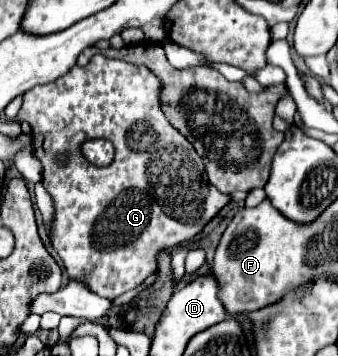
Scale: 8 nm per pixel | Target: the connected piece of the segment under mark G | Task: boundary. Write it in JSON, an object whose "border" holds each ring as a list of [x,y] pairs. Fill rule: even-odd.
{"border":[[[94,55],[86,67],[78,67],[76,65],[76,67],[70,69],[70,73],[58,77],[56,81],[46,83],[46,85],[36,85],[36,87],[32,87],[30,91],[26,91],[22,95],[24,97],[24,103],[22,103],[22,109],[18,111],[18,119],[20,121],[28,121],[30,127],[32,127],[32,147],[34,147],[34,155],[44,165],[42,185],[50,193],[52,203],[54,203],[54,221],[52,221],[52,229],[50,229],[52,247],[56,249],[56,253],[64,261],[64,267],[66,267],[70,279],[82,281],[92,293],[96,293],[100,297],[106,297],[106,299],[116,299],[122,293],[138,287],[148,275],[156,272],[156,267],[158,267],[156,257],[158,257],[160,251],[164,251],[168,247],[176,247],[176,245],[180,245],[180,243],[196,237],[198,233],[202,233],[202,229],[218,215],[218,211],[232,201],[230,195],[224,195],[216,187],[210,187],[210,183],[206,183],[206,179],[202,179],[202,187],[198,187],[198,159],[202,159],[202,157],[194,151],[192,143],[186,137],[182,137],[180,131],[176,131],[168,123],[168,119],[164,117],[164,113],[160,109],[160,93],[162,93],[162,83],[160,83],[160,79],[148,67],[144,67],[144,65],[132,65],[132,63],[126,63],[122,59],[108,59],[104,55]],[[90,139],[108,139],[108,141],[112,141],[116,153],[114,153],[114,161],[108,167],[96,167],[96,165],[88,163],[82,157],[80,145],[84,141],[90,141]],[[56,153],[68,153],[70,155],[70,163],[66,167],[60,167],[56,163],[56,159],[54,159]],[[108,205],[110,205],[110,221],[98,221],[98,217],[106,211]]]}

